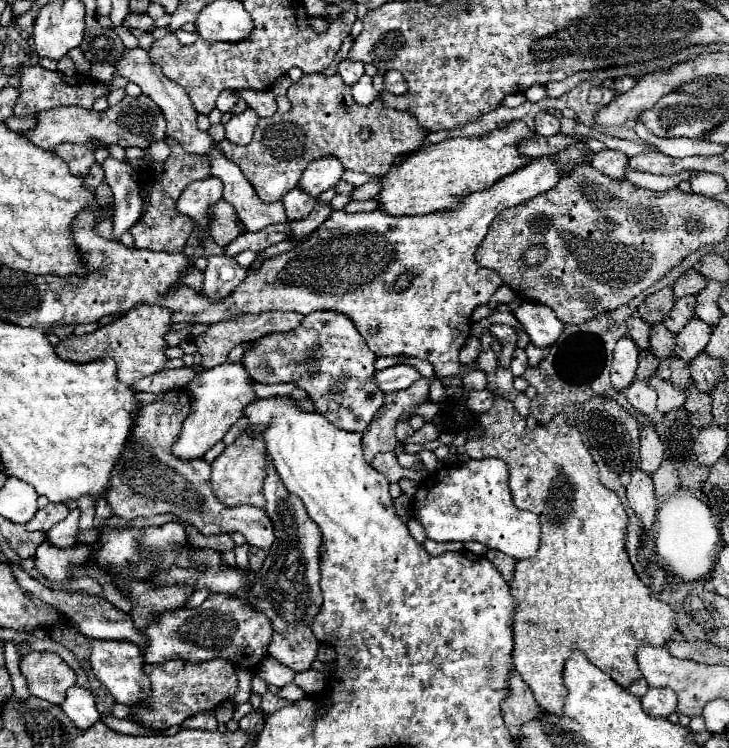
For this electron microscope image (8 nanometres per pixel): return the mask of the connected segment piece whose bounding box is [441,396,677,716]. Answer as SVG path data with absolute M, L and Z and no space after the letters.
M495 396L493 408L479 416L471 412L459 412L459 402L455 400L443 402L441 414L445 416L447 428L455 434L473 426L481 426L485 430L481 438L469 440L465 444L467 456L499 458L507 462L511 474L509 486L515 506L537 514L541 520L541 544L537 554L529 560L519 560L515 568L515 578L509 582L511 594L517 600L517 612L513 618L513 662L525 684L531 688L537 704L549 714L563 714L567 694L563 684L563 666L575 650L587 654L587 660L609 674L621 688L629 688L635 680L643 678L637 666L637 648L643 644L655 648L669 644L673 640L673 634L677 632L675 610L669 604L651 598L649 588L637 578L625 550L627 514L617 494L613 494L599 482L597 466L589 450L585 448L579 430L569 426L565 422L565 416L561 414L547 424L529 428L527 420L517 414L515 406L501 396Z

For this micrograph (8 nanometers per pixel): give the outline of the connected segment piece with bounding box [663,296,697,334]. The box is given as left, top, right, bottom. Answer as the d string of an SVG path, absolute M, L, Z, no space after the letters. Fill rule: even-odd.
M687 296L687 298L677 300L675 306L673 306L673 310L665 316L665 322L663 322L665 328L669 332L677 334L695 316L695 306L697 306L697 302L695 302L693 296Z

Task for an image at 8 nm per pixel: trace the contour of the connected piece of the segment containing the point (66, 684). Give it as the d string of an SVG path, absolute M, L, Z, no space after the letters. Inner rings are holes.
M31 652L21 660L21 672L33 696L57 706L65 700L67 688L75 686L75 672L57 654Z

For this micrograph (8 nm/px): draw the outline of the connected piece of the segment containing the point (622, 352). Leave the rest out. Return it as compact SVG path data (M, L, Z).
M621 338L613 352L613 366L611 366L611 384L617 392L623 392L635 380L637 370L637 348L635 342L629 338Z

